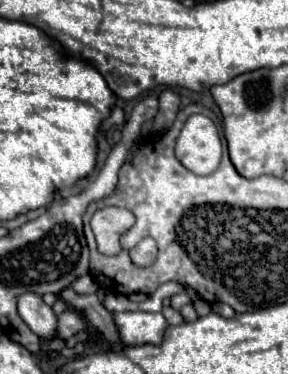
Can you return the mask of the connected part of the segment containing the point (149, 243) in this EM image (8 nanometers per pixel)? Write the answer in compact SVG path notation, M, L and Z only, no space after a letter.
M146 237L144 241L140 241L132 251L130 251L130 259L132 263L136 263L136 267L148 267L156 261L156 255L158 255L158 247L156 247L156 241Z

